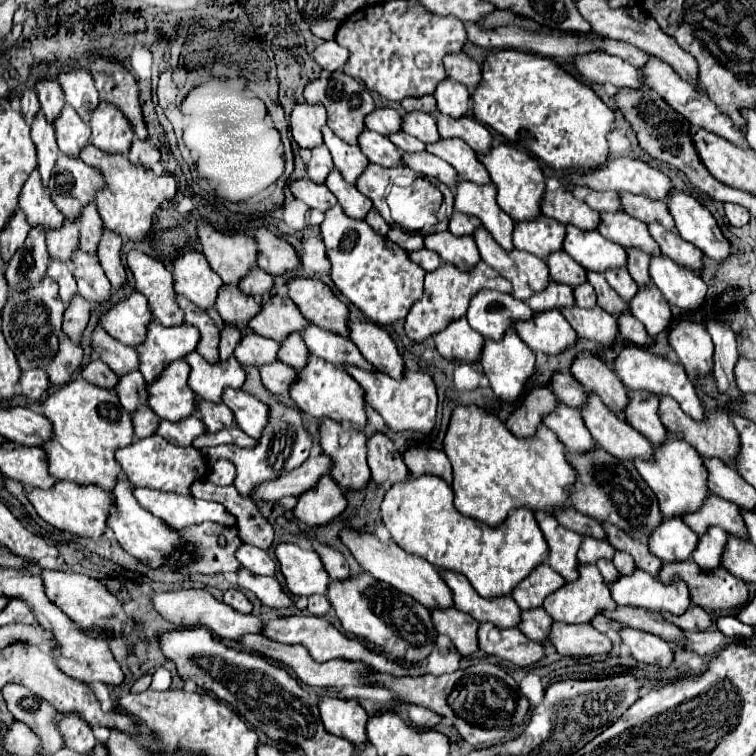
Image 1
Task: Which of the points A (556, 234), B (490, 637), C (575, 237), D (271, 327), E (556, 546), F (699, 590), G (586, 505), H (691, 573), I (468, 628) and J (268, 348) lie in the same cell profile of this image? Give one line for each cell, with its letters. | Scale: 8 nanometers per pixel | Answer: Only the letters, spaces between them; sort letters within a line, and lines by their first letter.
A
B
C
D
E
F H
G
I
J

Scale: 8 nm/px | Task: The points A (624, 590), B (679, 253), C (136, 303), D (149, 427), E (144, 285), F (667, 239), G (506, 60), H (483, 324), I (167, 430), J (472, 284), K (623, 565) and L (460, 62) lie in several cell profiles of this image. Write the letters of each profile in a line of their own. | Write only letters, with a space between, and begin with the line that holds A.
A
B F
C
D
E
G
H
I
J
K
L

